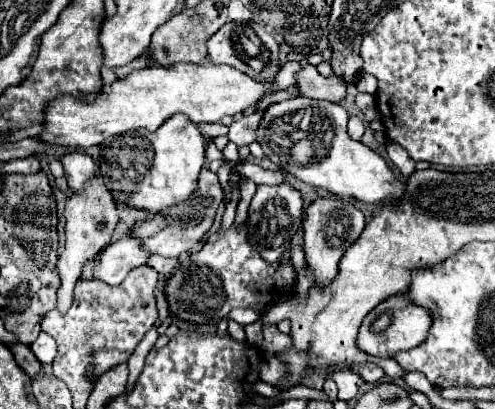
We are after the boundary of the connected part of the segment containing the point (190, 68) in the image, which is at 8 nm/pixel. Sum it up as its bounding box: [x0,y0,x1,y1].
[39,63,273,147]

